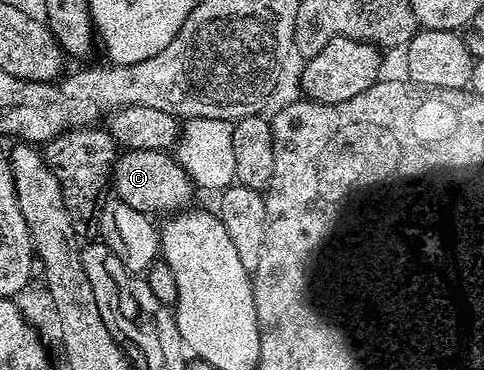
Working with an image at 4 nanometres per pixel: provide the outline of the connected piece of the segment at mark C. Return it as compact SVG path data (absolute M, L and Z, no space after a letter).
M127 149L115 160L112 174L112 193L117 200L123 201L128 207L141 213L173 215L185 210L193 202L190 200L196 193L196 186L184 167L178 165L178 162L169 152Z

